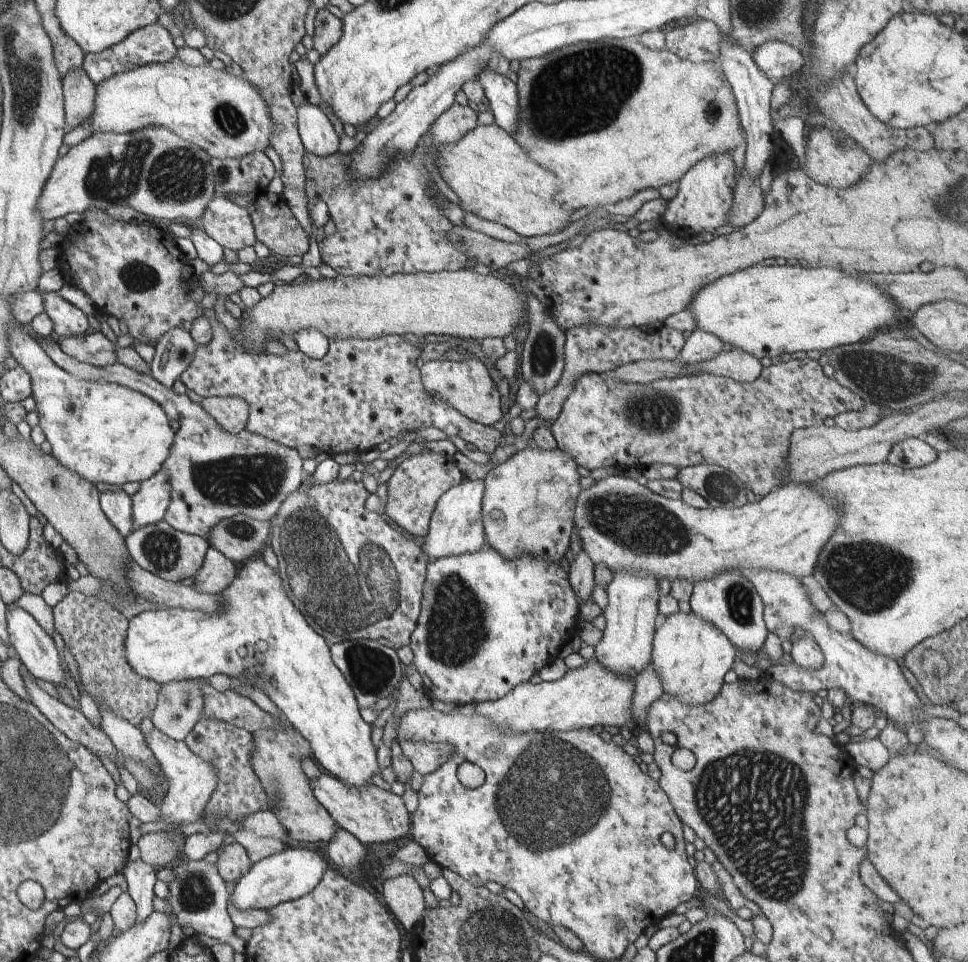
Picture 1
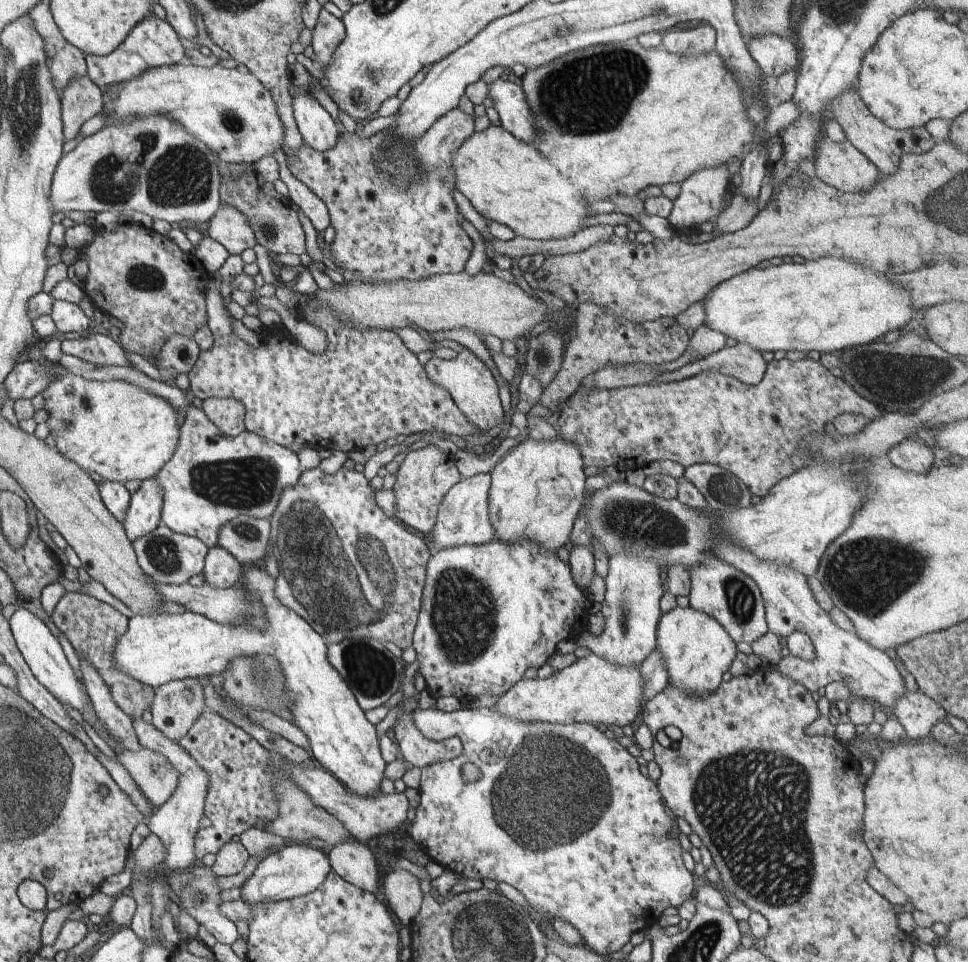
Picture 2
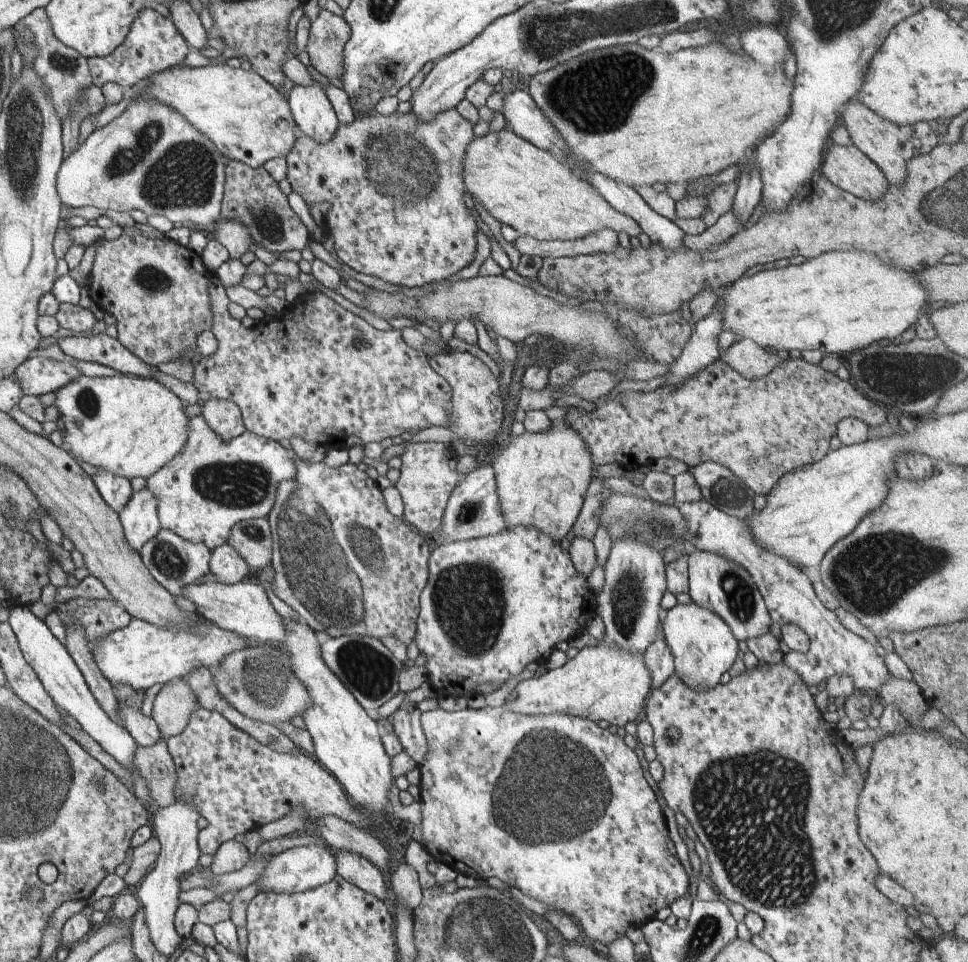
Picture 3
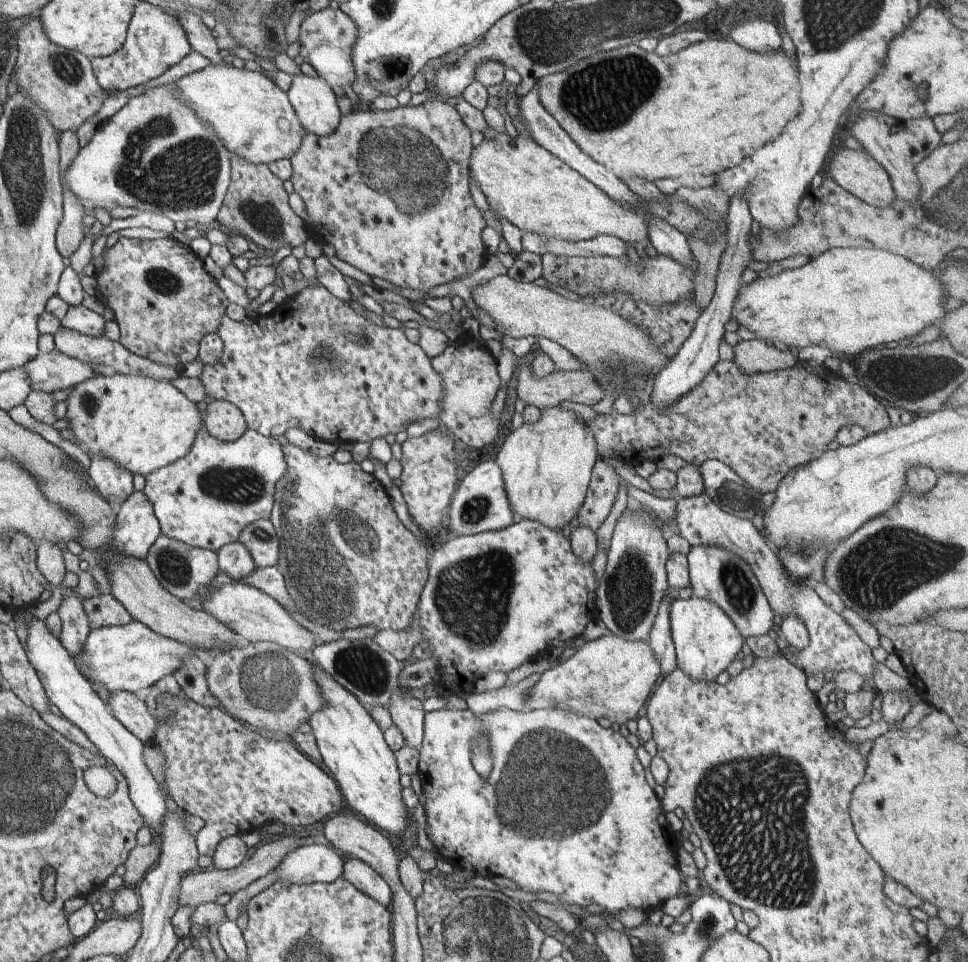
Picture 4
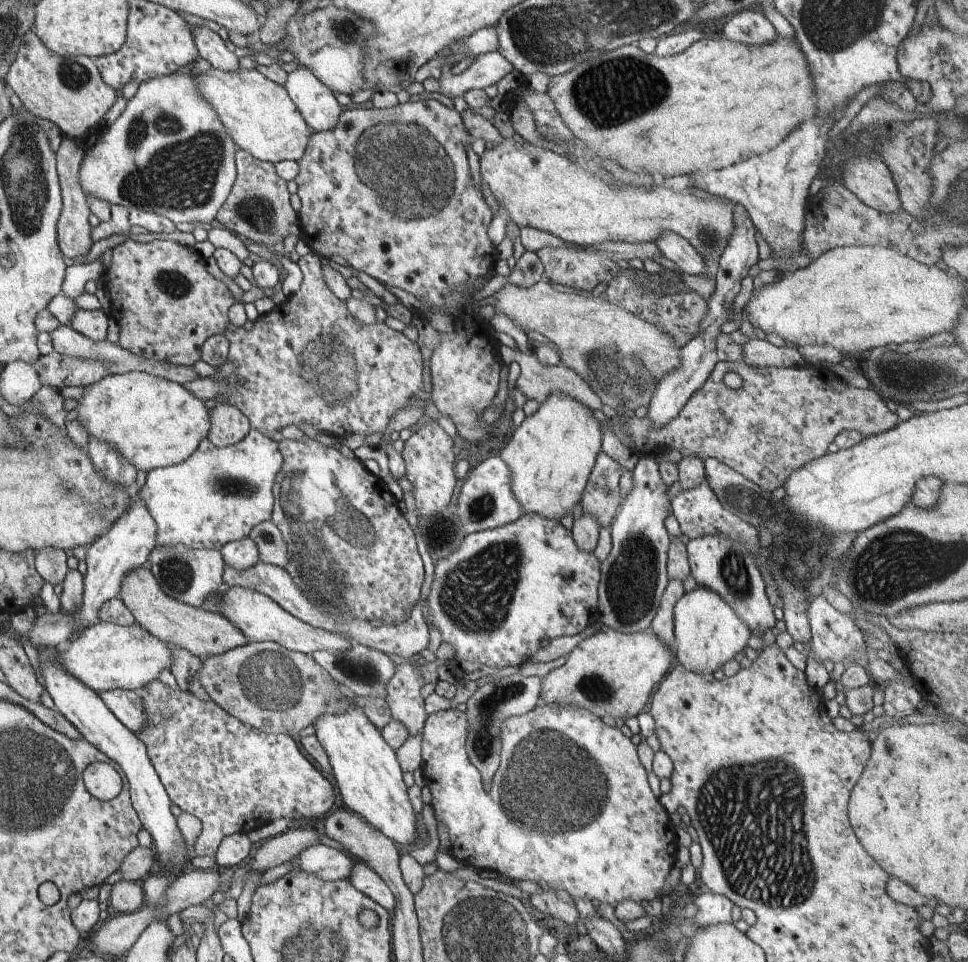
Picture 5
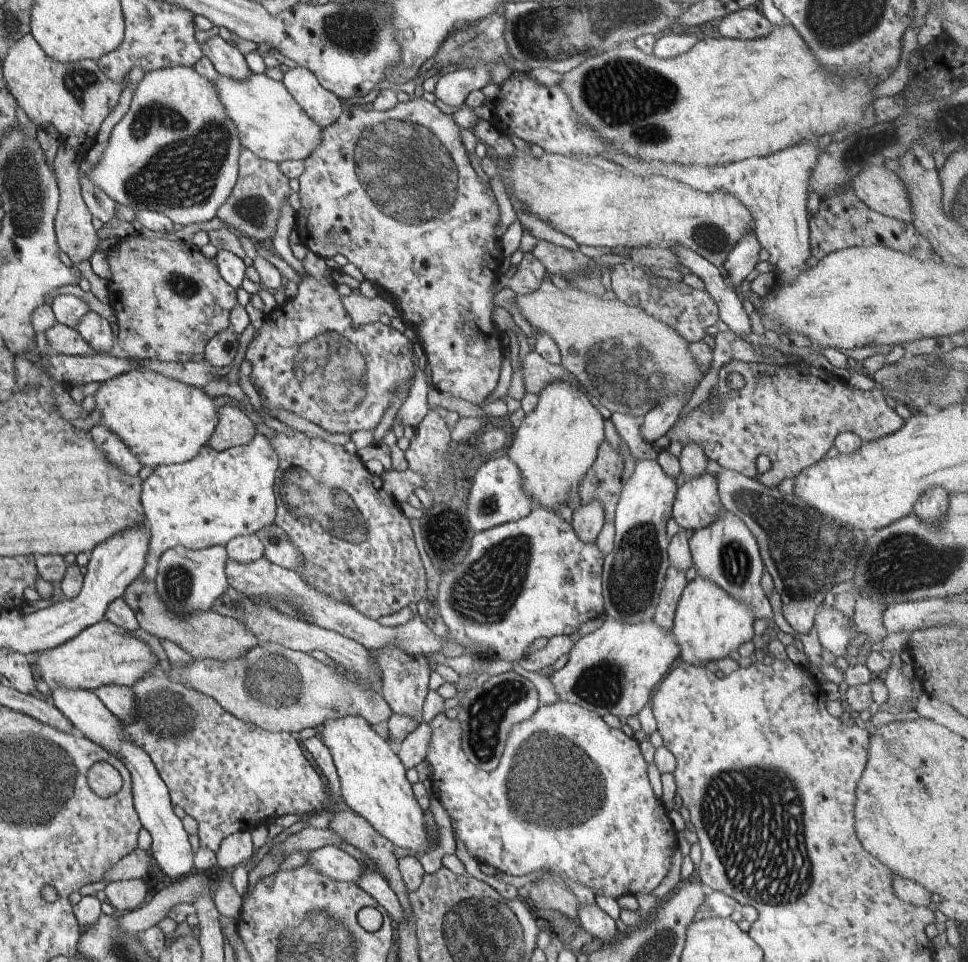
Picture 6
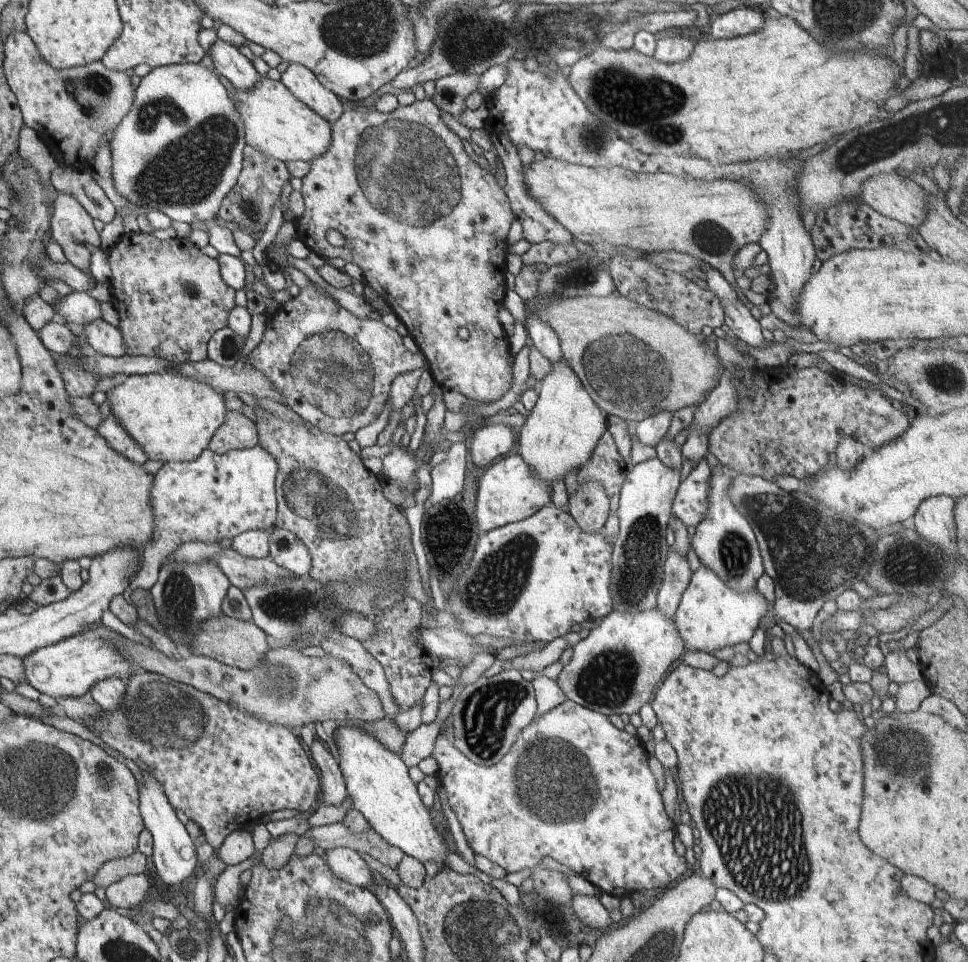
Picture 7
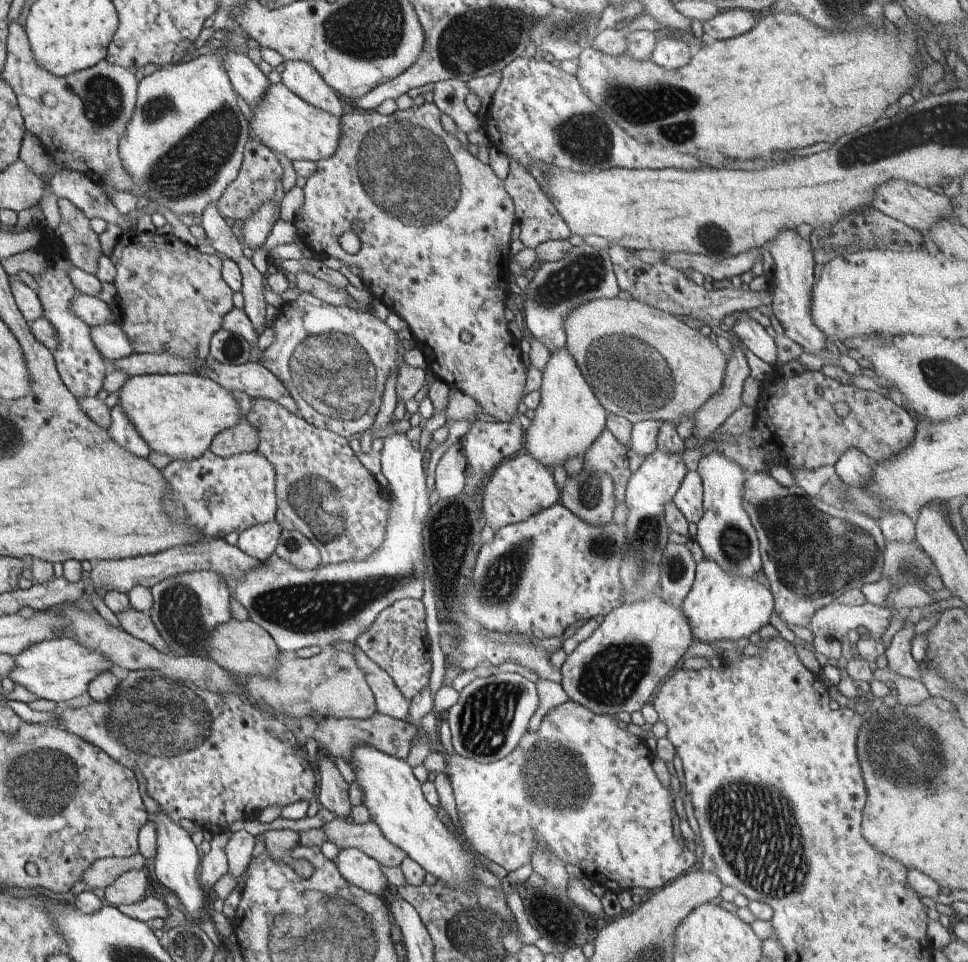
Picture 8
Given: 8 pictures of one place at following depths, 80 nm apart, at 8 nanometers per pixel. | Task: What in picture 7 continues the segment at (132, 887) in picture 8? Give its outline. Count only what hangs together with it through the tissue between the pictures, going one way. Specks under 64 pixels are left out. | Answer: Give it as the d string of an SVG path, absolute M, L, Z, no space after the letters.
M132 874L106 887L106 896L112 908L116 910L118 908L132 909L144 901L149 888L147 874Z

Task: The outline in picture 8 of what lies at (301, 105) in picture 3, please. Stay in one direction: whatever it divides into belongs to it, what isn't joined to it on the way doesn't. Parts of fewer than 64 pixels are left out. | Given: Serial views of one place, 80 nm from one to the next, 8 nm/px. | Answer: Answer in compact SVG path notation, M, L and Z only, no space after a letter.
M288 60L284 63L282 83L290 92L312 106L330 112L332 116L343 116L341 97L322 80L312 64L306 60Z

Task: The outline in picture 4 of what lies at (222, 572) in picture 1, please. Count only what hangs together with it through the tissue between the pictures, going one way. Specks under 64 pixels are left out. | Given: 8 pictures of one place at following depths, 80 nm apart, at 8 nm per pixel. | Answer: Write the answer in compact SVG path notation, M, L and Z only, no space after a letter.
M234 542L226 544L225 547L220 548L218 554L218 568L224 574L228 574L234 581L248 576L257 567L252 560L252 554L248 552L248 548L242 542Z

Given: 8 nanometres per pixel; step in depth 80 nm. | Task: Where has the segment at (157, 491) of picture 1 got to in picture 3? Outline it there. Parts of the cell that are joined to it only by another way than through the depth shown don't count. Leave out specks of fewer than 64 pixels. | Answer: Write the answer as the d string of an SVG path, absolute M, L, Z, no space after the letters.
M148 488L135 492L125 509L120 513L125 538L130 548L141 552L146 543L161 532L161 520L158 513L158 498Z

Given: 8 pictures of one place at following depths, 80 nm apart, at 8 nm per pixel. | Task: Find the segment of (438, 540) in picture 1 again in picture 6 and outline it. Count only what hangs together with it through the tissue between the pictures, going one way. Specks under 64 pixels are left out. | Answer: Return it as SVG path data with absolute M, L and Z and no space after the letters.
M510 456L487 458L485 464L478 468L478 472L472 478L472 486L466 498L465 520L477 533L484 532L490 528L509 524L528 516L537 505L530 500L530 496L522 490L522 474L518 464L510 460Z

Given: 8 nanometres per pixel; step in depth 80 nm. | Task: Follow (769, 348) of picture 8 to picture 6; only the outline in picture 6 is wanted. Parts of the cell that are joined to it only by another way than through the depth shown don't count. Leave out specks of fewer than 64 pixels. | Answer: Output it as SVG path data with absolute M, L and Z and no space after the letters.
M672 246L669 250L672 250L678 256L678 260L692 274L696 274L704 281L705 290L718 306L720 319L730 328L730 331L738 334L738 336L739 334L749 335L754 333L742 300L740 300L735 290L724 282L717 266L702 258L702 256L698 256L696 252L692 252L690 248Z

